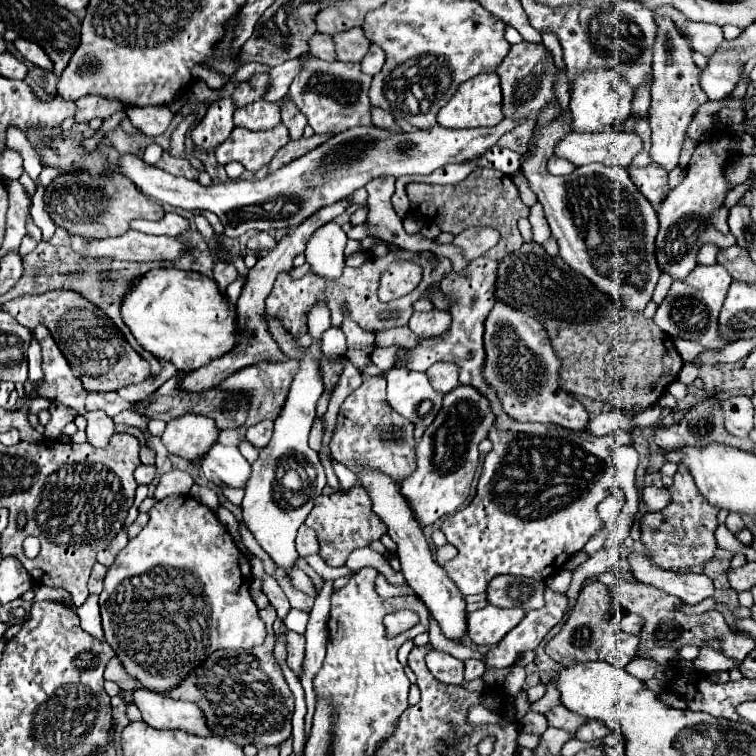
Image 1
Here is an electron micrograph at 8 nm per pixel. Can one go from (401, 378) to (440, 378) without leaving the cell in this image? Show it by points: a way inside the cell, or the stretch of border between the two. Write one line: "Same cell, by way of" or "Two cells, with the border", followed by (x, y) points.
Two cells, with the border (426, 372), (427, 377), (429, 378), (431, 385), (433, 386), (433, 389), (436, 389), (437, 391), (440, 391), (444, 394)

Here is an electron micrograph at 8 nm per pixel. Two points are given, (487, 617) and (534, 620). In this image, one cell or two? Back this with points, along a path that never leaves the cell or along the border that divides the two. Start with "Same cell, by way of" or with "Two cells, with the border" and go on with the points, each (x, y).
Two cells, with the border (492, 646), (495, 646), (497, 645), (497, 643), (502, 642), (503, 637), (505, 637), (507, 633), (510, 633), (525, 618), (526, 612)

